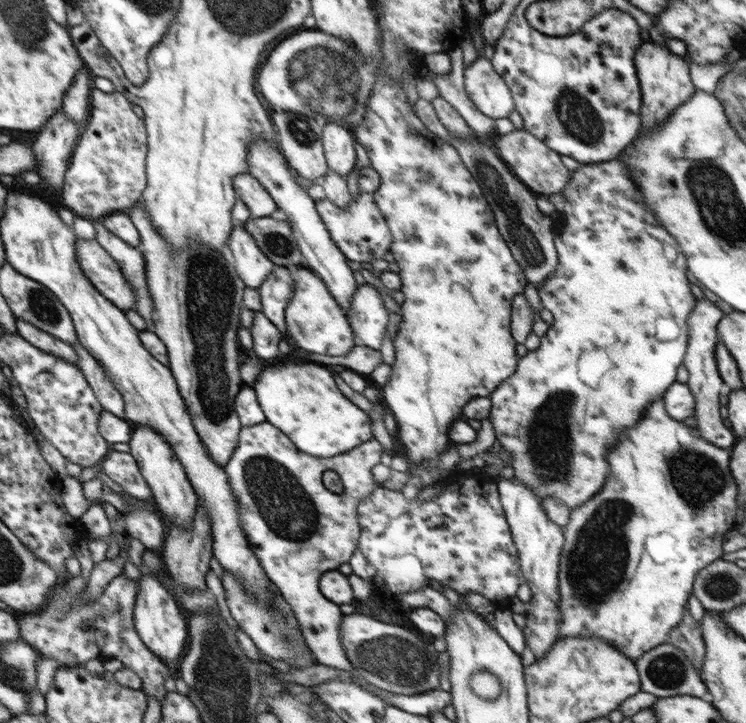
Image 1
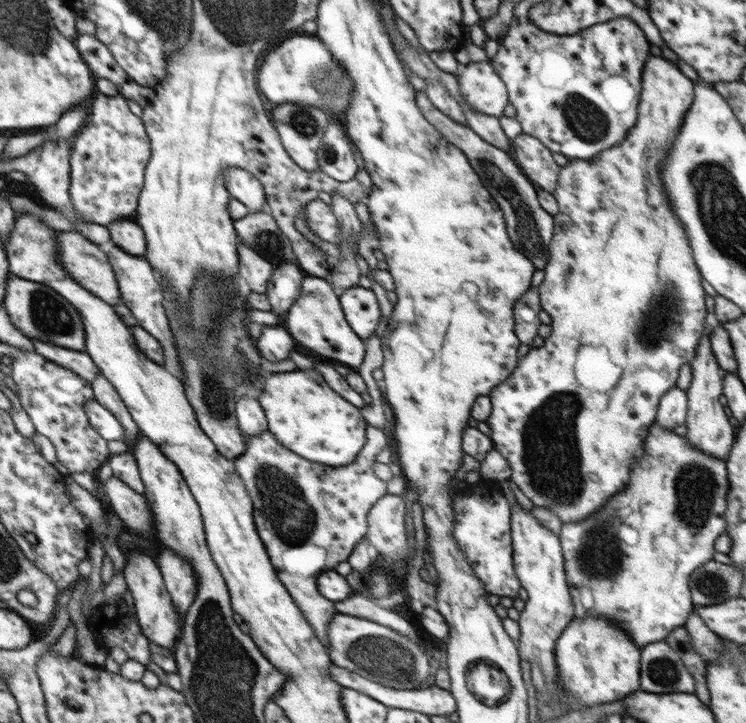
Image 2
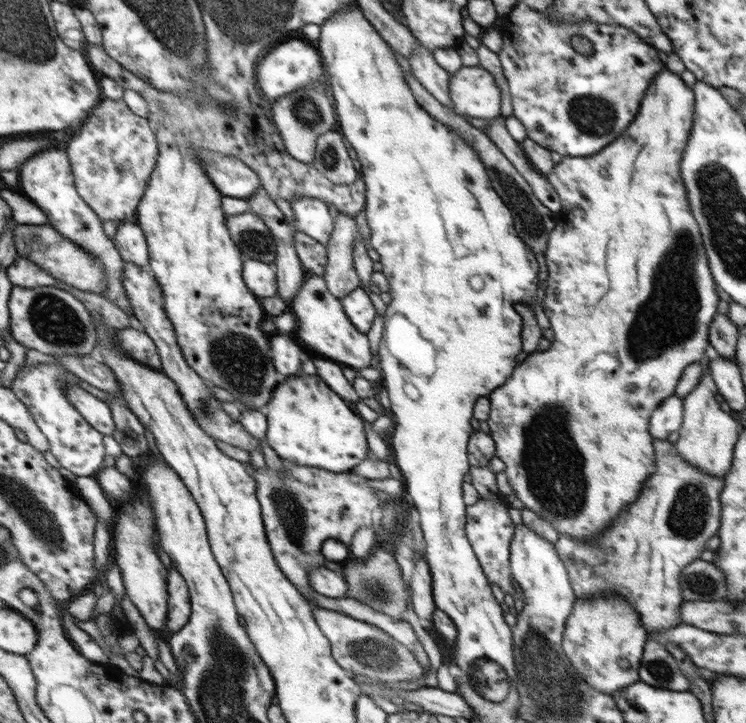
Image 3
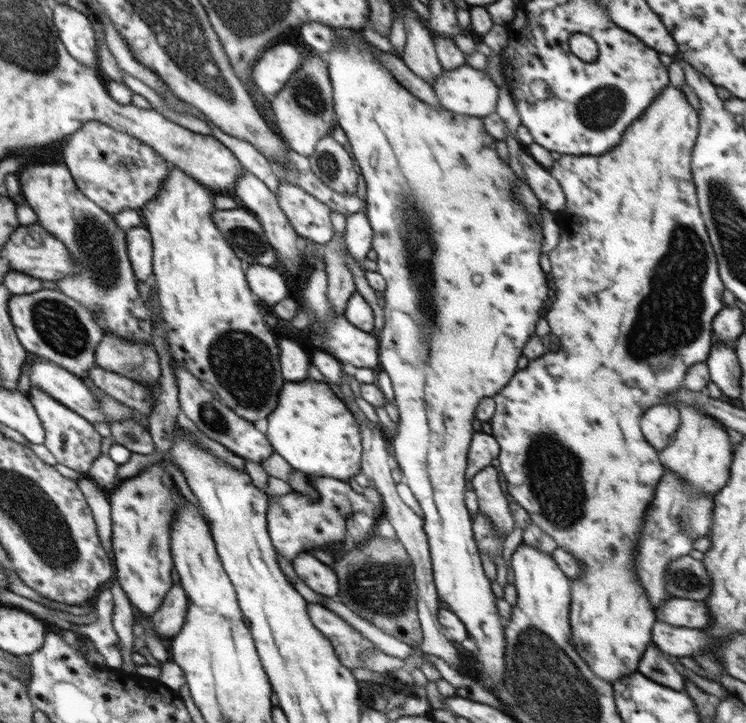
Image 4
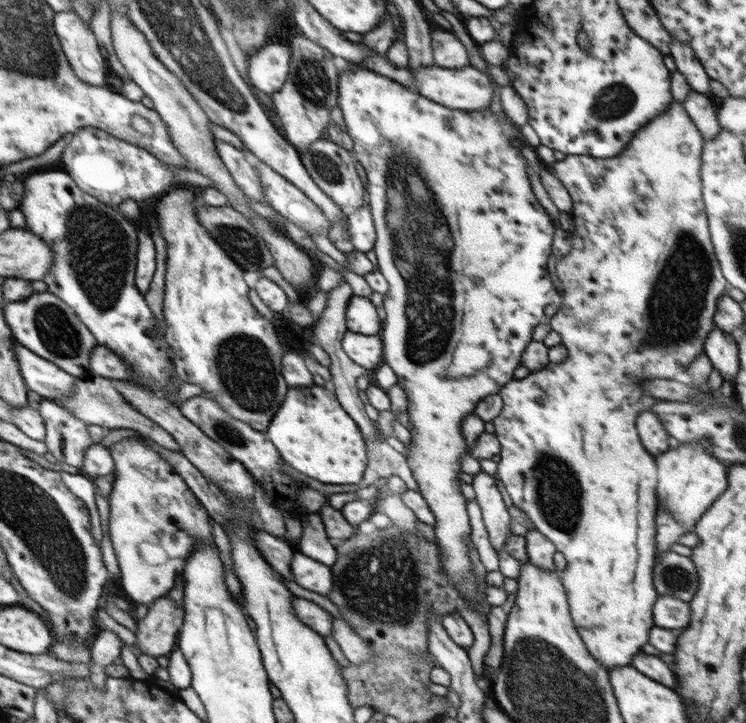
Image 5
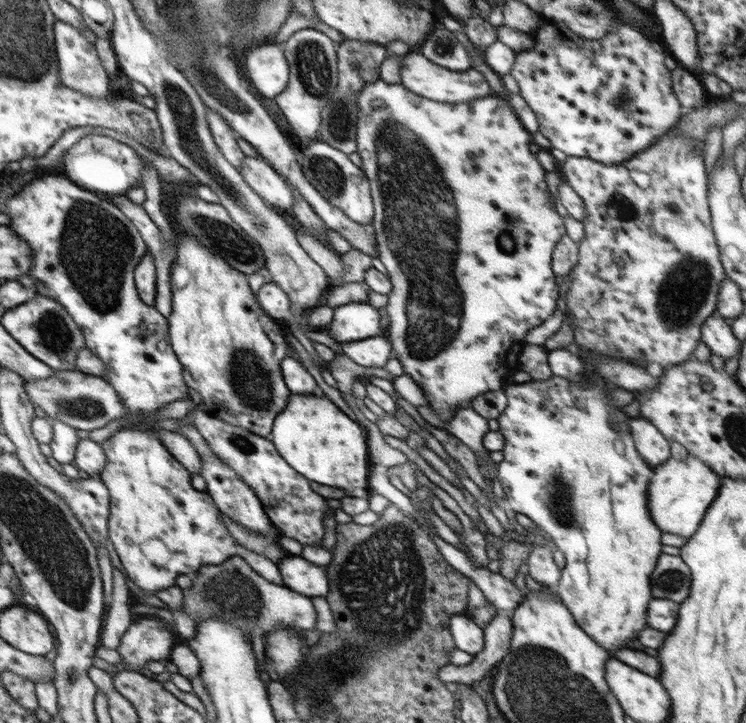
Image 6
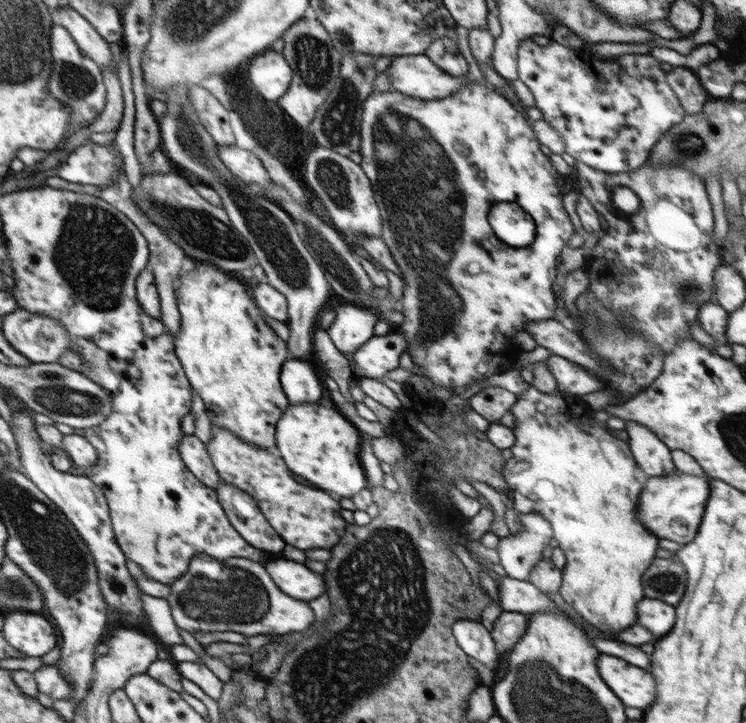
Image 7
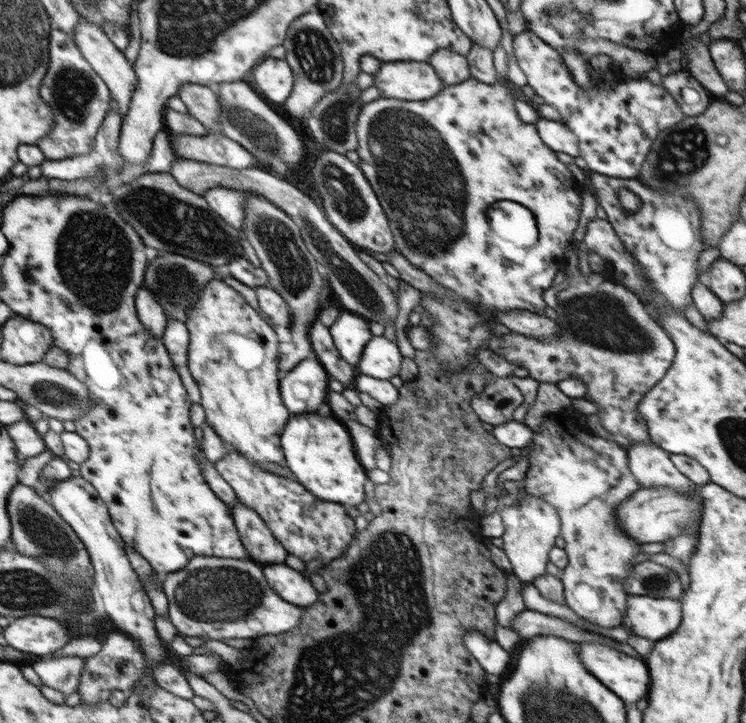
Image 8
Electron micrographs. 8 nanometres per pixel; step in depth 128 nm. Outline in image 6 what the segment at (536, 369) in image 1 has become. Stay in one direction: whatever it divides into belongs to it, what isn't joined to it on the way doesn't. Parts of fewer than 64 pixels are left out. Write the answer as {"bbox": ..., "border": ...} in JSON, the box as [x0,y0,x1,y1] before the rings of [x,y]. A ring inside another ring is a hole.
{"bbox":[496,125,727,657],"border":[[[675,125],[666,135],[660,137],[656,143],[648,149],[635,154],[622,164],[602,164],[590,158],[567,157],[560,163],[562,180],[568,183],[580,198],[584,201],[587,217],[582,220],[585,226],[584,238],[579,244],[579,261],[577,265],[568,273],[566,278],[570,279],[570,288],[565,299],[571,311],[571,319],[574,329],[574,340],[583,354],[582,362],[585,364],[585,378],[583,380],[568,380],[562,376],[551,376],[548,380],[531,380],[525,383],[512,383],[504,388],[507,396],[507,407],[497,418],[499,430],[505,438],[503,448],[504,459],[498,464],[496,474],[500,482],[500,494],[510,502],[514,513],[526,515],[544,532],[550,534],[553,544],[564,554],[565,565],[561,568],[559,583],[554,588],[554,592],[559,595],[561,601],[568,607],[576,624],[592,637],[605,652],[609,652],[610,657],[614,657],[614,650],[626,648],[626,642],[630,638],[636,638],[640,630],[646,628],[646,612],[648,603],[653,599],[651,589],[651,574],[661,556],[663,544],[660,536],[662,532],[656,523],[652,521],[650,511],[648,511],[648,486],[653,478],[654,468],[652,468],[636,450],[633,436],[629,431],[629,422],[632,420],[626,413],[608,404],[608,382],[602,378],[595,370],[595,366],[589,362],[589,358],[594,355],[601,357],[612,356],[612,358],[644,358],[632,360],[634,364],[644,364],[656,362],[664,369],[670,365],[679,365],[687,361],[693,354],[698,341],[701,339],[701,328],[705,318],[715,314],[717,298],[720,285],[726,280],[727,274],[721,263],[720,251],[714,234],[711,221],[711,212],[708,202],[709,179],[704,167],[704,157],[702,149],[692,143],[688,137],[684,137],[684,132],[677,130]]]}

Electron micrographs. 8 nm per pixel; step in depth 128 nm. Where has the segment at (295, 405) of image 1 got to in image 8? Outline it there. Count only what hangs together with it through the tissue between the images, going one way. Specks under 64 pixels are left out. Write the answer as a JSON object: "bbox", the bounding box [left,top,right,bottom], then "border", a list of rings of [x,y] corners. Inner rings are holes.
{"bbox":[280,414,369,507],"border":[[[294,414],[288,419],[280,442],[286,454],[286,464],[314,497],[340,505],[357,507],[364,502],[364,483],[369,479],[368,471],[360,466],[354,454],[352,438],[348,430],[334,418],[322,418],[318,414]]]}

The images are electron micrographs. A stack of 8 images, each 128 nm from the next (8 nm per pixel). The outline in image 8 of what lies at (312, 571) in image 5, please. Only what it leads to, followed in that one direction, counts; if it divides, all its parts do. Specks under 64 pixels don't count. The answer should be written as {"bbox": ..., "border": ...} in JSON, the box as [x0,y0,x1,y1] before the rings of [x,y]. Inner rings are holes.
{"bbox":[263,564,319,607],"border":[[[286,564],[266,565],[263,568],[264,576],[280,598],[300,607],[313,605],[319,597],[310,579],[302,572],[288,567]]]}

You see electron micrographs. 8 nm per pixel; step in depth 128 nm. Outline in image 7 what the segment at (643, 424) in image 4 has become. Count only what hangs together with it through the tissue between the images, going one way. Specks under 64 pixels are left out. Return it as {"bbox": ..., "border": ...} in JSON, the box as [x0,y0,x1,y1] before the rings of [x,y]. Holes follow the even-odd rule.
{"bbox":[626,420,675,477],"border":[[[626,420],[629,448],[637,465],[648,477],[664,477],[675,469],[671,450],[648,428]]]}

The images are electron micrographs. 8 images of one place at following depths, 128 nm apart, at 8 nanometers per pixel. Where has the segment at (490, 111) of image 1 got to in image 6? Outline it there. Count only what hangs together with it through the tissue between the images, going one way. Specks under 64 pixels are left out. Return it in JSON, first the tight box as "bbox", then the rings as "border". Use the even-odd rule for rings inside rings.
{"bbox":[400,49,494,104],"border":[[[412,49],[400,60],[400,84],[421,97],[452,104],[465,103],[494,94],[486,78],[478,70],[473,68],[463,72],[447,70],[434,62],[430,62],[417,49]]]}

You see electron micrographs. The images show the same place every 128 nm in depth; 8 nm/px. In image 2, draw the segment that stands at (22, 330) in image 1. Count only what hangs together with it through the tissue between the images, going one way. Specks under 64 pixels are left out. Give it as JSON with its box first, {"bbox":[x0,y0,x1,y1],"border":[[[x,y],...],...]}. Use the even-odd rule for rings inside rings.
{"bbox":[32,340,101,383],"border":[[[32,340],[35,350],[45,355],[52,362],[59,363],[60,366],[67,367],[68,370],[75,371],[80,378],[87,379],[89,383],[101,374],[98,365],[88,356],[85,351],[70,350],[55,344]]]}

